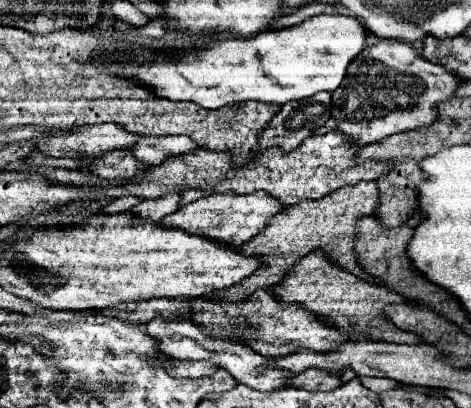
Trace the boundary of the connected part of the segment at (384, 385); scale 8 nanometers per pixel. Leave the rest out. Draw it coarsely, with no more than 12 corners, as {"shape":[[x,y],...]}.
{"shape":[[359,379],[367,389],[387,391],[397,389],[397,383],[391,379]]}

